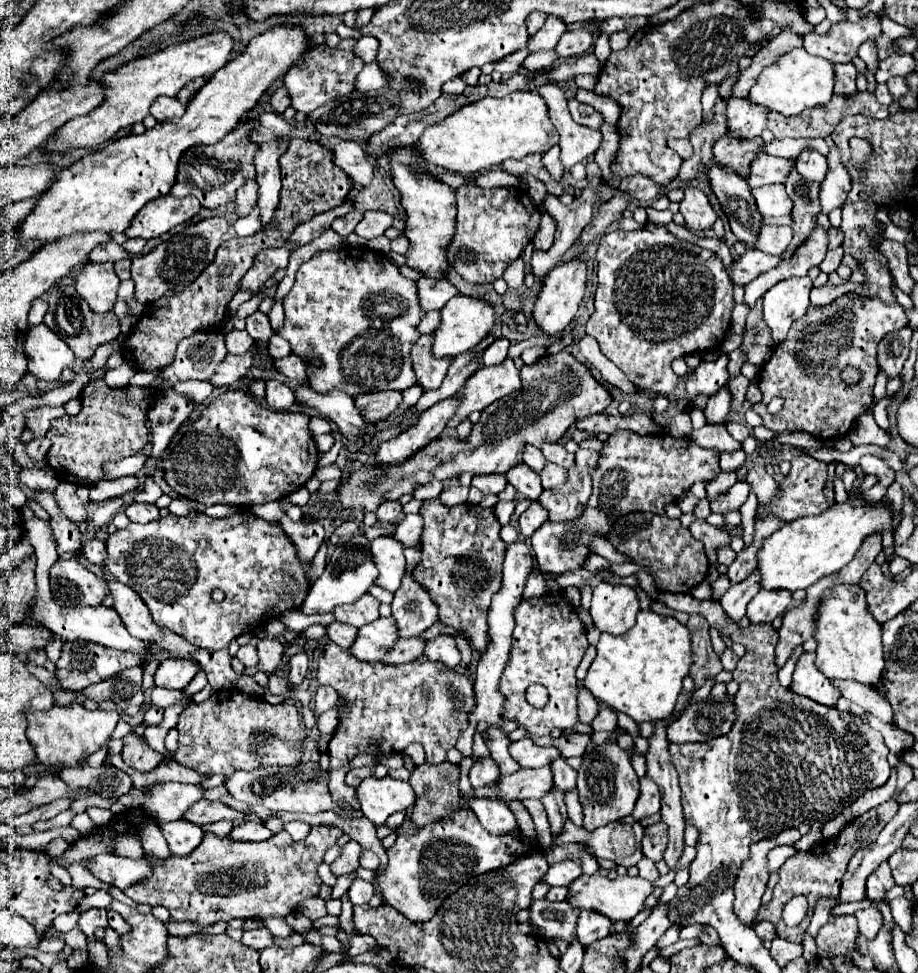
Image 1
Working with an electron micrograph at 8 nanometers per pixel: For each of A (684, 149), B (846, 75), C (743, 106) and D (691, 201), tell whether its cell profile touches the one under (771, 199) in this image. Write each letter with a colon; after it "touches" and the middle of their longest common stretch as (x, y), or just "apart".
A: apart
B: apart
C: apart
D: apart

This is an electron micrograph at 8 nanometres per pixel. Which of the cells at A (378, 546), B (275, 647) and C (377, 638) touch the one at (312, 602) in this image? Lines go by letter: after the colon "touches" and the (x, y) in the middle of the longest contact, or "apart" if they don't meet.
A: touches (373, 562)
B: apart
C: apart

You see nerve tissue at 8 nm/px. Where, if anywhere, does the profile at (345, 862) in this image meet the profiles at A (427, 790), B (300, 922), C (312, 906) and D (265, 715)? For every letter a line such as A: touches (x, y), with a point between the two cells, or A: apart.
A: apart
B: apart
C: apart
D: apart

